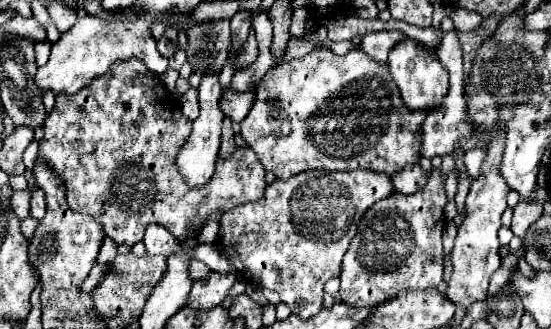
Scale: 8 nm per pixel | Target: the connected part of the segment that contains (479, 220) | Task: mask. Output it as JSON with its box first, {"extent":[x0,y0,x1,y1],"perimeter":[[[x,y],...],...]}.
{"extent":[446,135,508,309],"perimeter":[[[504,135],[494,139],[488,147],[488,157],[482,165],[482,175],[472,181],[470,193],[466,197],[466,215],[462,219],[462,225],[458,227],[458,235],[452,249],[452,265],[454,273],[446,289],[446,297],[462,309],[468,309],[472,303],[482,301],[488,291],[488,283],[494,271],[500,269],[500,241],[498,241],[498,229],[500,229],[500,217],[504,213],[506,205],[506,193],[508,185],[500,177],[500,155],[504,149]]]}

